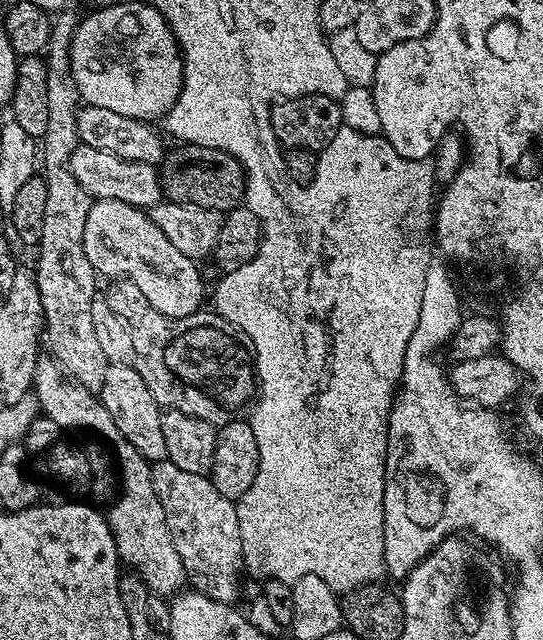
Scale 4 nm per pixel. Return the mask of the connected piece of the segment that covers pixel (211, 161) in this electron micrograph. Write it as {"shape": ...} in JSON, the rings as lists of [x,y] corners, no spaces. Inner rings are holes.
{"shape":[[[180,144],[164,156],[158,166],[162,196],[177,204],[196,204],[216,209],[224,215],[244,204],[247,195],[247,175],[243,164],[233,155],[213,147]]]}

